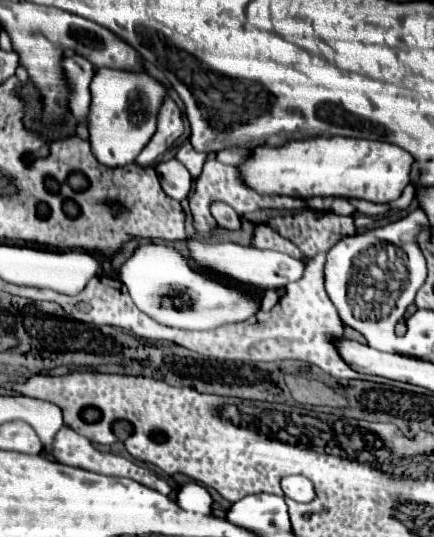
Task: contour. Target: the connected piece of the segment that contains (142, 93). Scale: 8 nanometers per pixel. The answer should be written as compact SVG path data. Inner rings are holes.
M98 69L90 91L92 105L88 131L94 157L108 167L124 167L126 163L134 163L156 131L158 111L162 107L162 99L168 97L168 87L146 71Z

